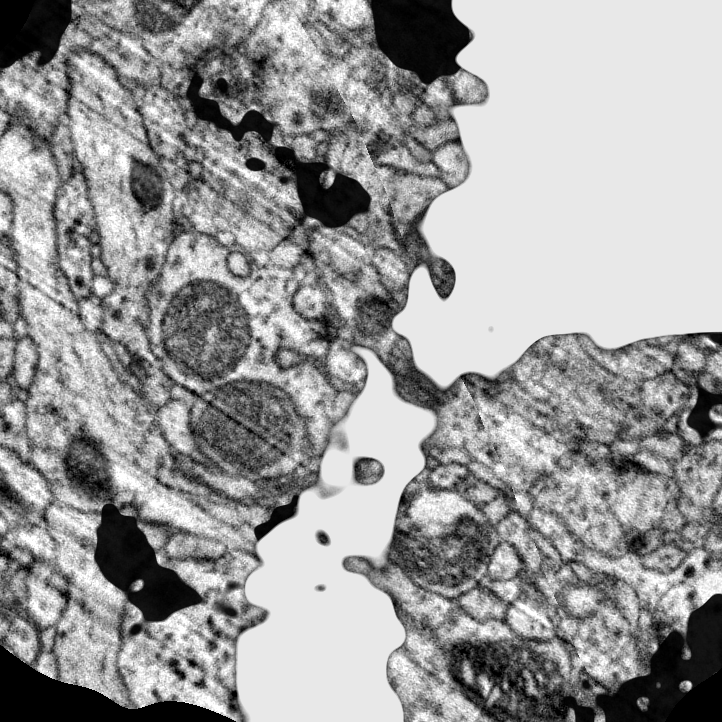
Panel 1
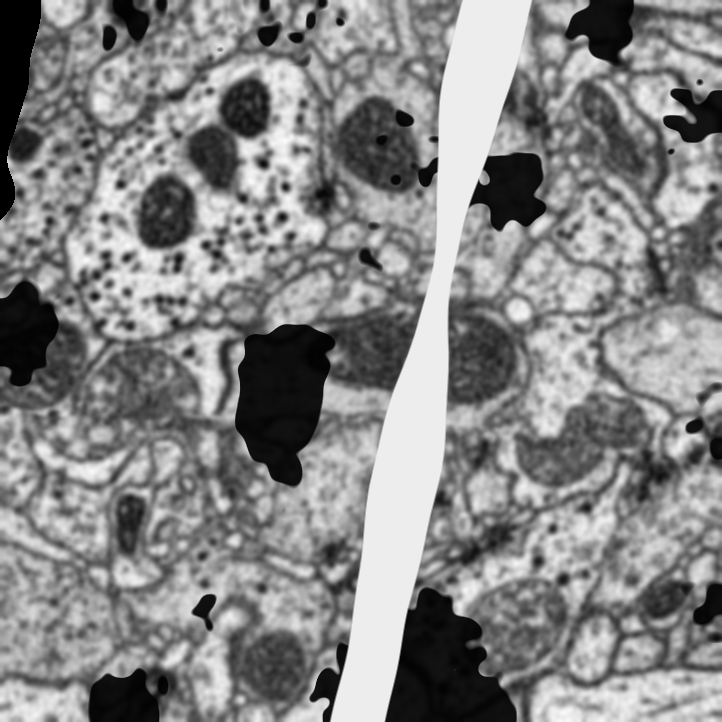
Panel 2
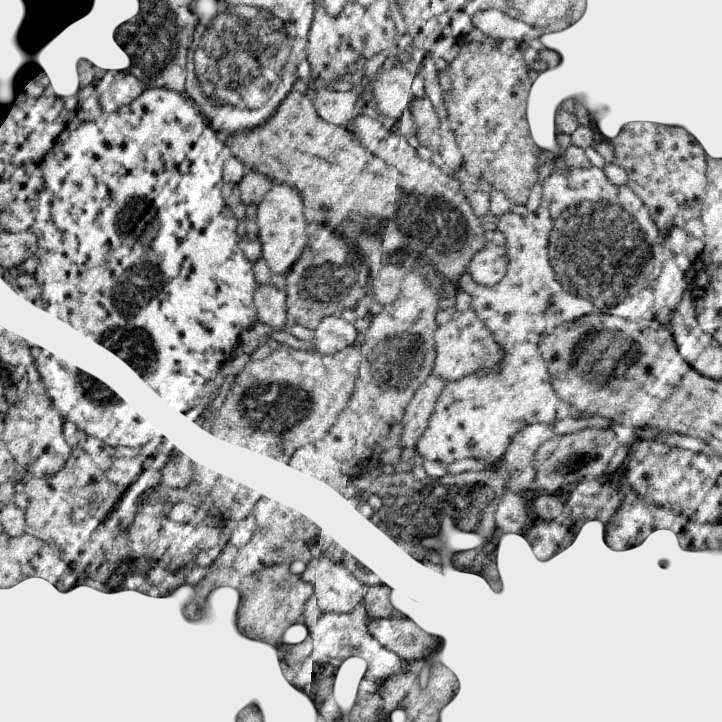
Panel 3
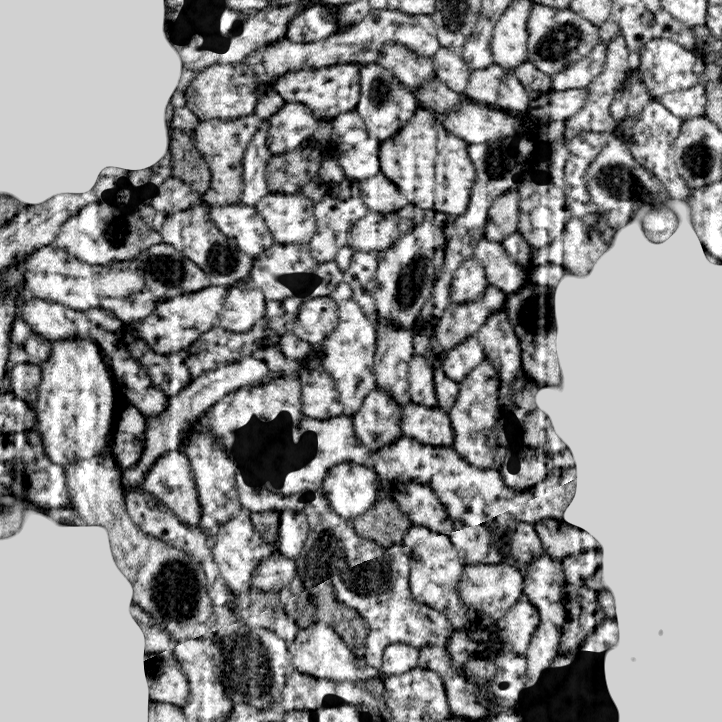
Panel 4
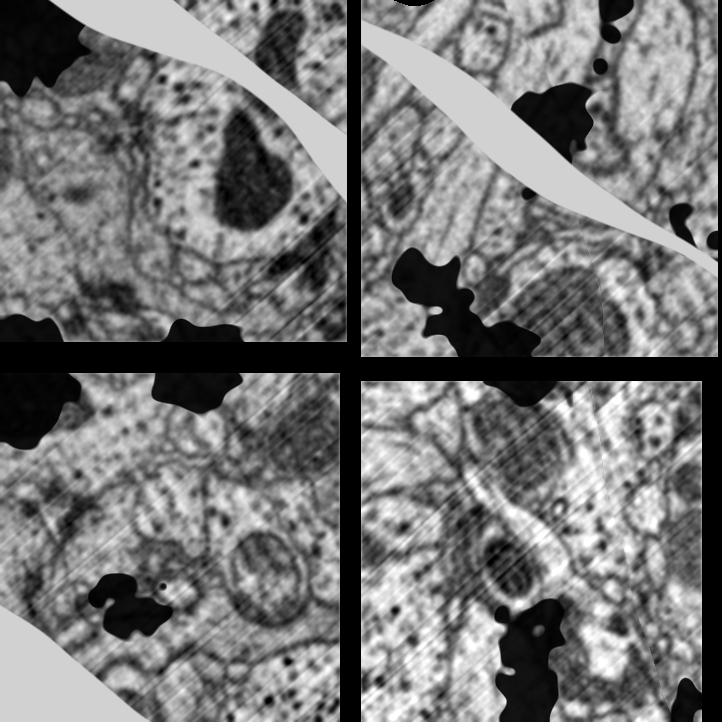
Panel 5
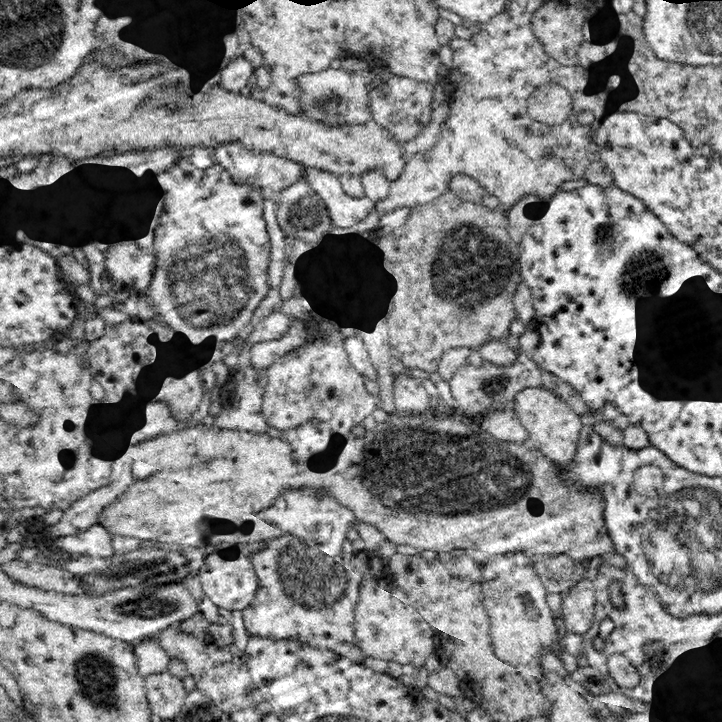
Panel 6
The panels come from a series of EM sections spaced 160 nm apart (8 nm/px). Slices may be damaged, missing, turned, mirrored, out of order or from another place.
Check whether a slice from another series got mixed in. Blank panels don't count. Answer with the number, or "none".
4

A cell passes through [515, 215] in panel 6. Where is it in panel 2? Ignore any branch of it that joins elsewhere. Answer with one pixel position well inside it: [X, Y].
[314, 65]

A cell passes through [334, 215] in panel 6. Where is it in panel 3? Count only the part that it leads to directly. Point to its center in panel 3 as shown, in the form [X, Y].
[336, 590]

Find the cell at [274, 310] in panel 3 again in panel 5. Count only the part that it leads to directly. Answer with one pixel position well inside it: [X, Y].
[138, 74]

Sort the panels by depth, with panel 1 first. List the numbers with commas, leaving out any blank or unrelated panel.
1, 5, 3, 2, 6

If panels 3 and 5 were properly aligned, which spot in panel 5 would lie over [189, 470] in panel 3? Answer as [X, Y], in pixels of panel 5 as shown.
[134, 263]

